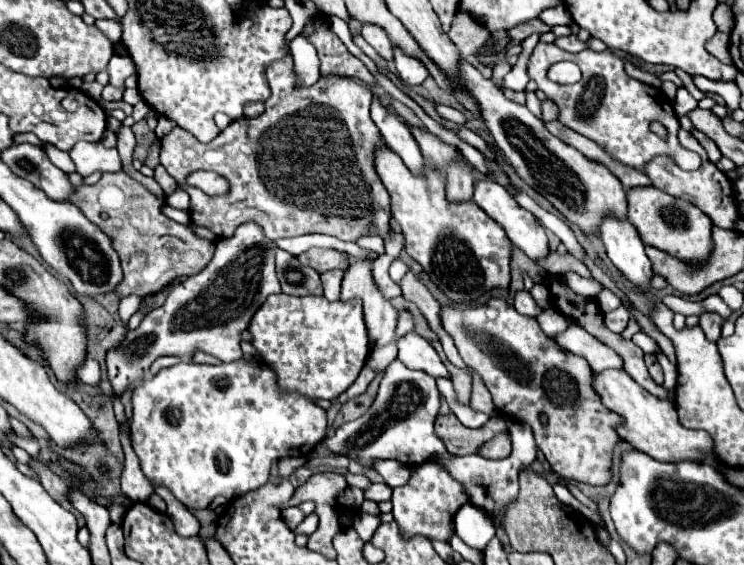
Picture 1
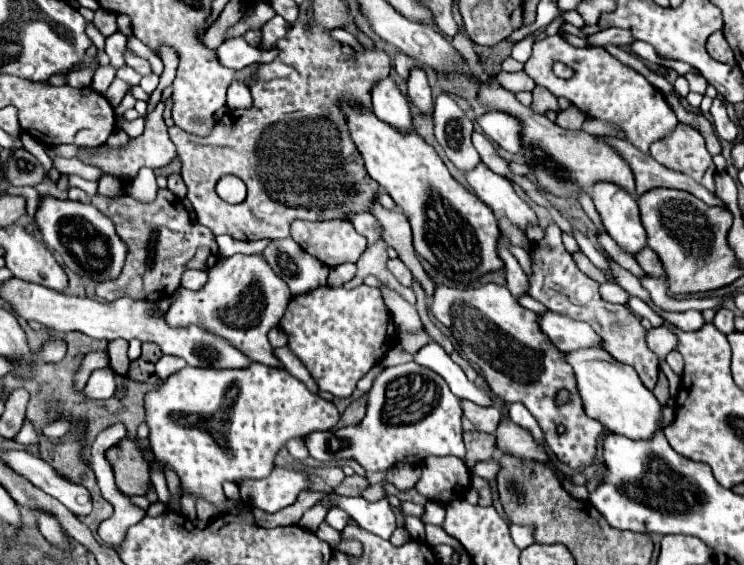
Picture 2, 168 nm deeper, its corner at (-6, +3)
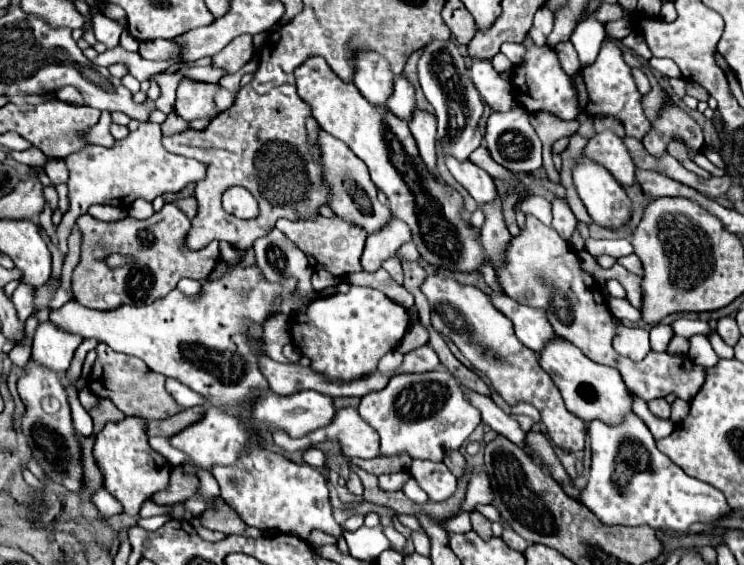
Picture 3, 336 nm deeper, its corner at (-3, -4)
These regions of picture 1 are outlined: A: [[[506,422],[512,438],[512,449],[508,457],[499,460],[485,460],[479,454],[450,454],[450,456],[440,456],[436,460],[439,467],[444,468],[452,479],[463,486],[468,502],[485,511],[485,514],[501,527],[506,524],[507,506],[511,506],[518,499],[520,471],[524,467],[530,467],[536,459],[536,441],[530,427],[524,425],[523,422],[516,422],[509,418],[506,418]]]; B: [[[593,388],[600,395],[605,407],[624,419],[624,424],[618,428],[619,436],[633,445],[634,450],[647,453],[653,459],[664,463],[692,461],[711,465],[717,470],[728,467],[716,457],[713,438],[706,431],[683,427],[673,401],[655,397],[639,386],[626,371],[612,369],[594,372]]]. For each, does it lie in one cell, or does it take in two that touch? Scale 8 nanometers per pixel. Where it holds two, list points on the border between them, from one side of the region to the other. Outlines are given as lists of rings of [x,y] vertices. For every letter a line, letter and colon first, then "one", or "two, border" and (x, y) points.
A: one
B: one

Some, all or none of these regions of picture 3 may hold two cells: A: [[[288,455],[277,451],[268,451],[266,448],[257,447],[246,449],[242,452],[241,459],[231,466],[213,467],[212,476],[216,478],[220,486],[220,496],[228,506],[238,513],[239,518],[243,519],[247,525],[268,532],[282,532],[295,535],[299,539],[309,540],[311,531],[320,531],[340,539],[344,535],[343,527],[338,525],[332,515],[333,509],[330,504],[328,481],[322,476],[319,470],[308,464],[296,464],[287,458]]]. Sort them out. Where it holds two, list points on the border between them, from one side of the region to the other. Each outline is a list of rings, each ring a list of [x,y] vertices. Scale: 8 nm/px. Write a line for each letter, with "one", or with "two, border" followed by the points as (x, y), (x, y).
A: one

